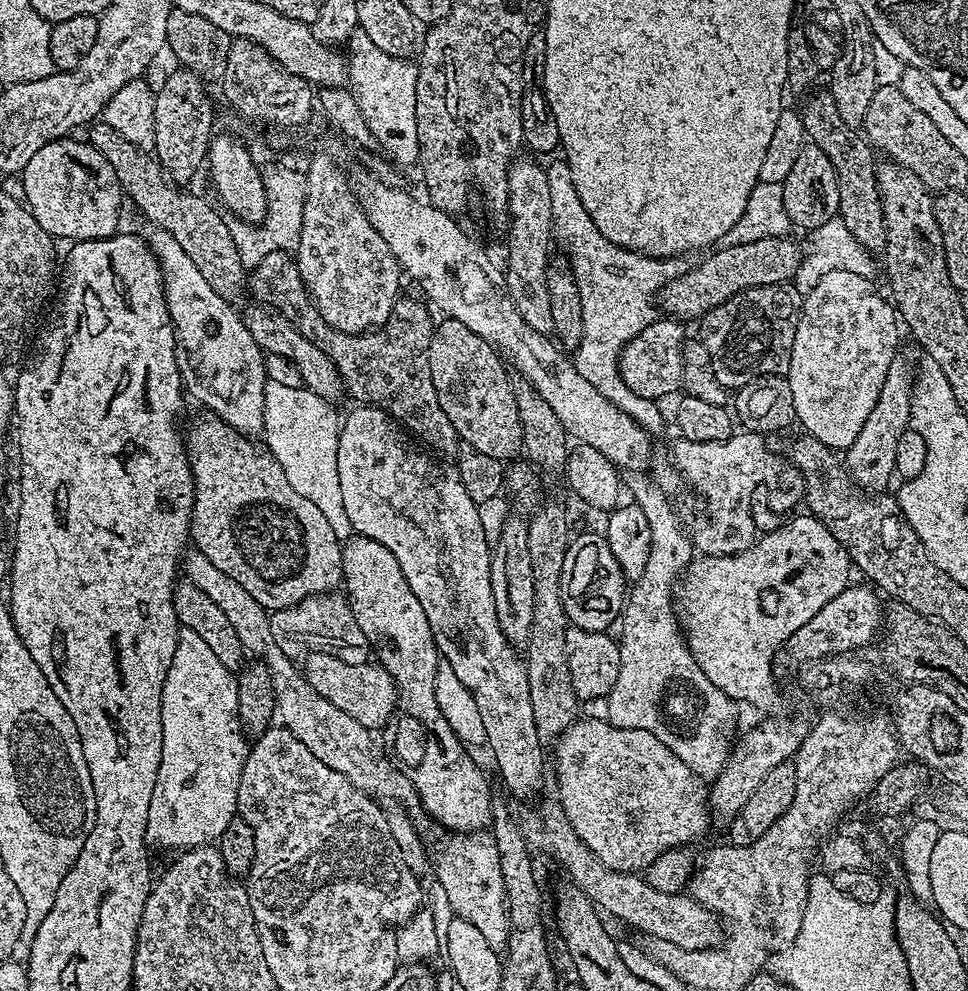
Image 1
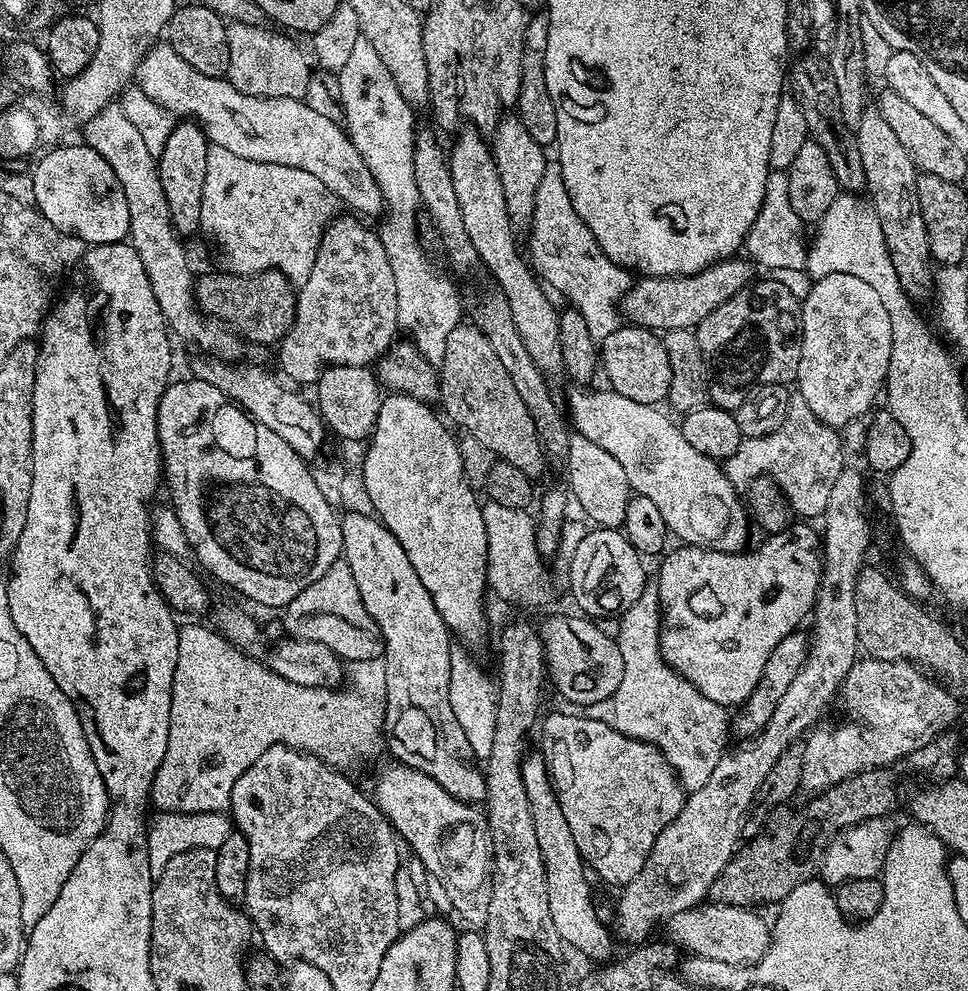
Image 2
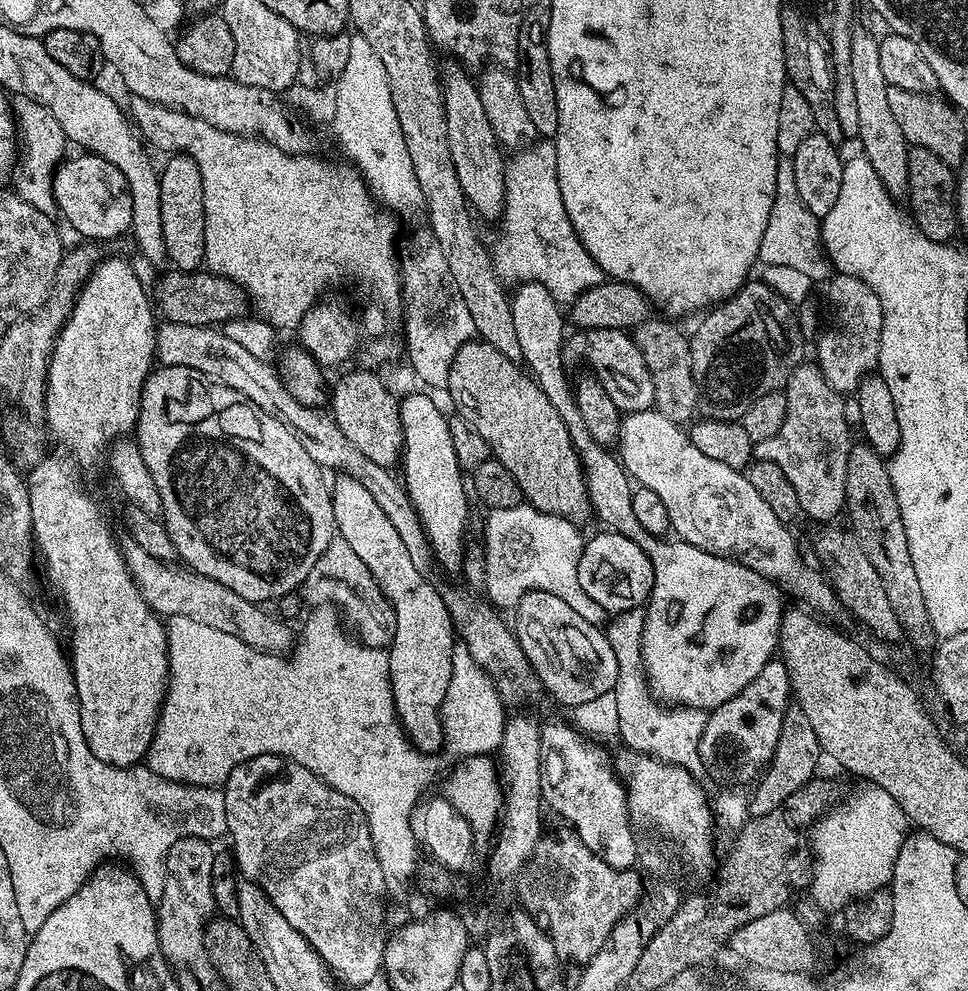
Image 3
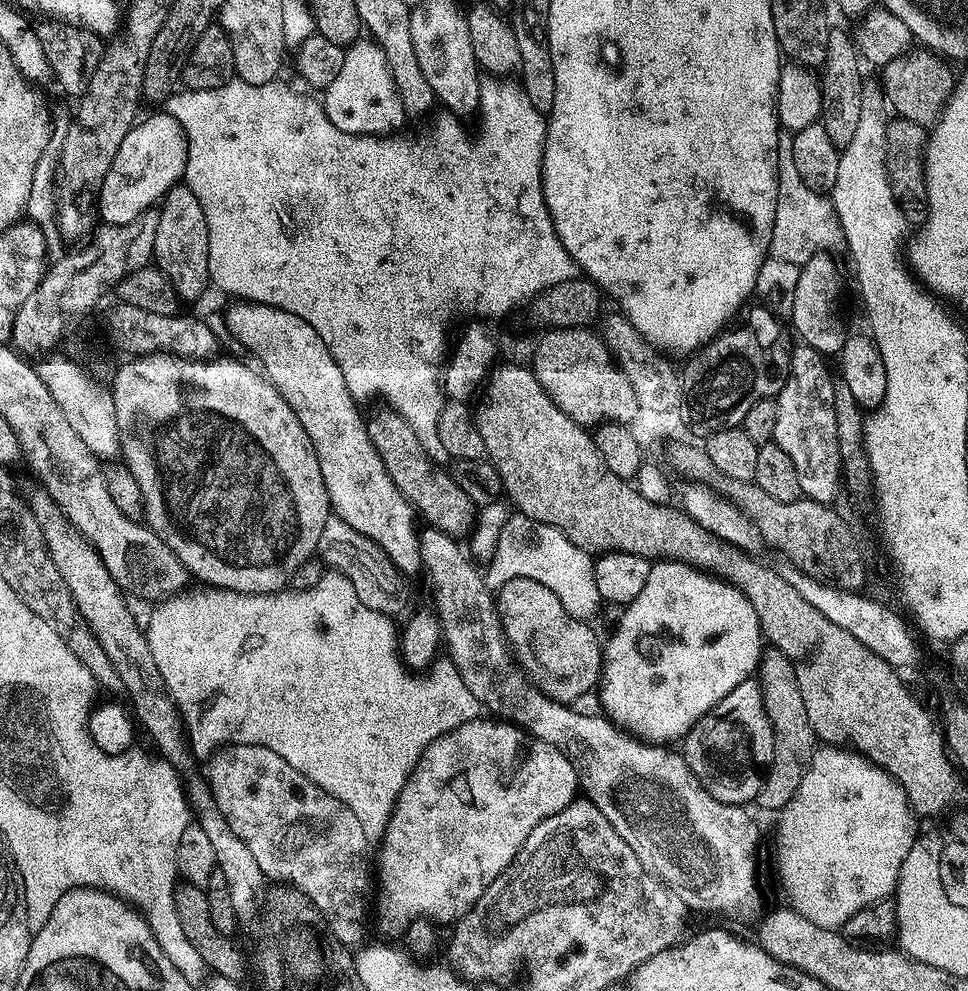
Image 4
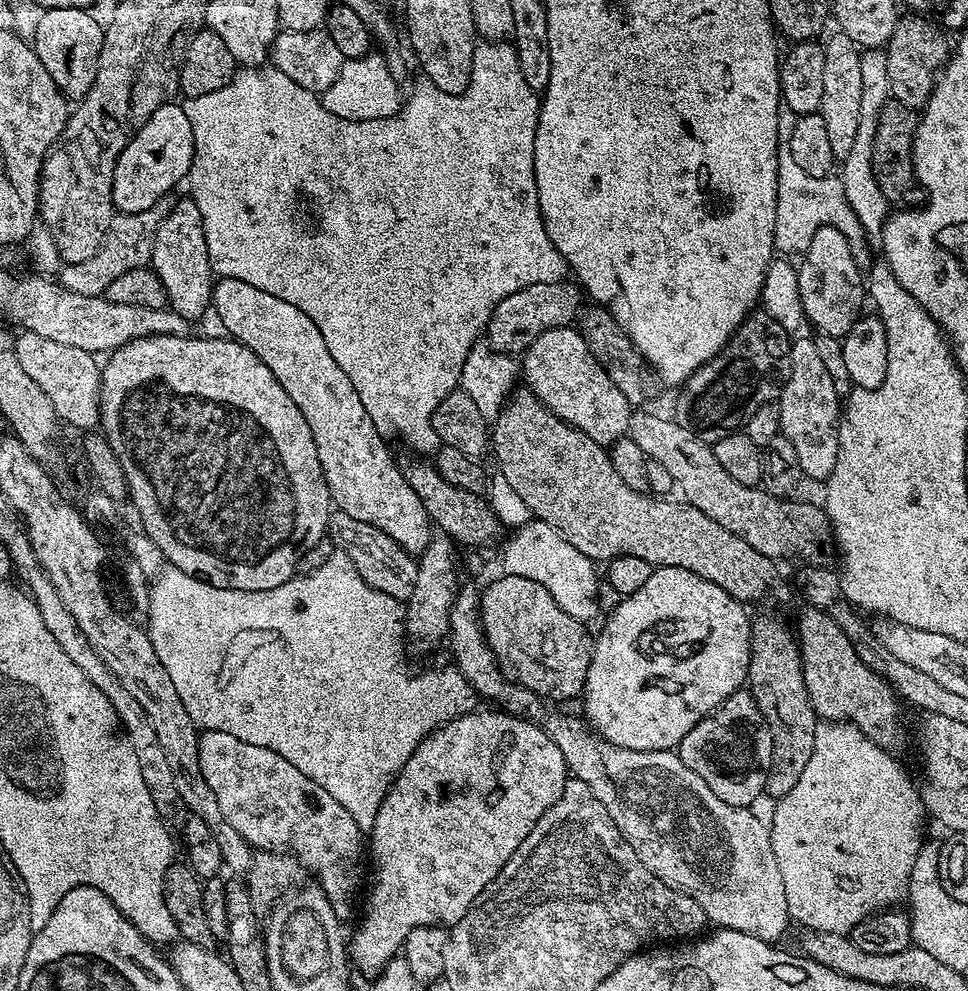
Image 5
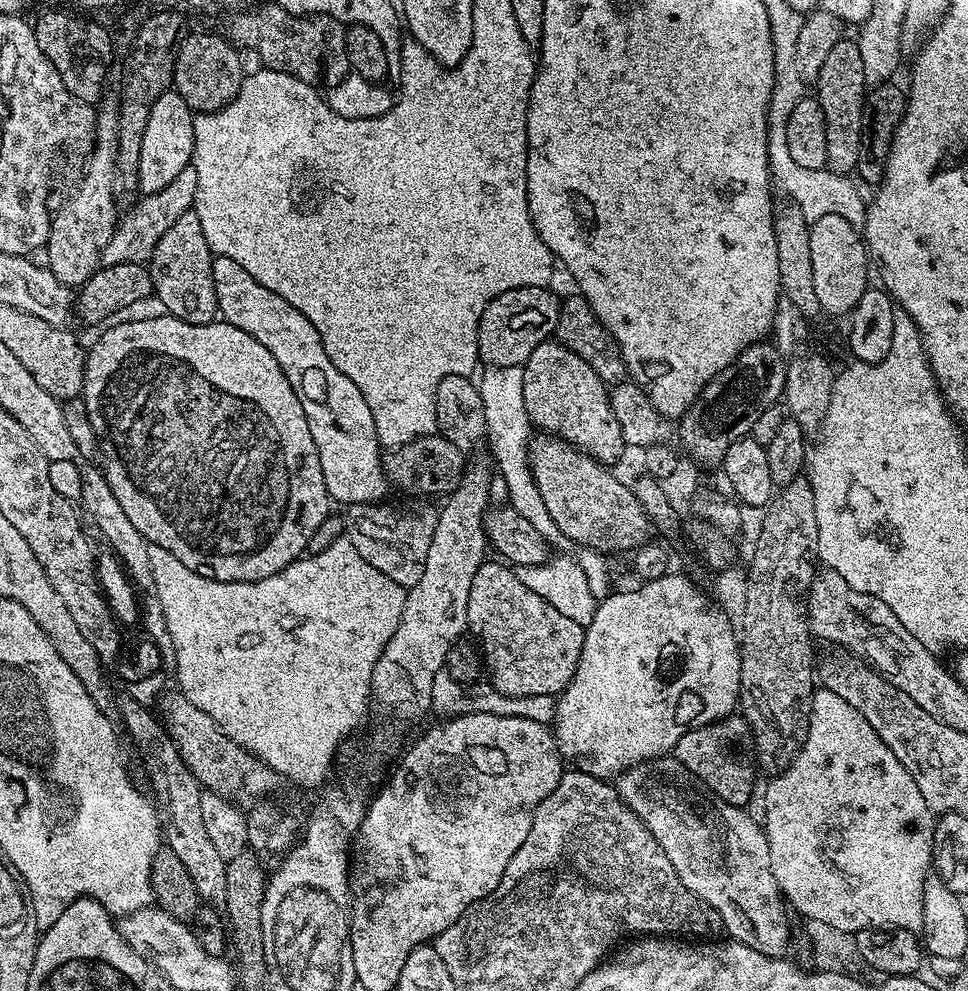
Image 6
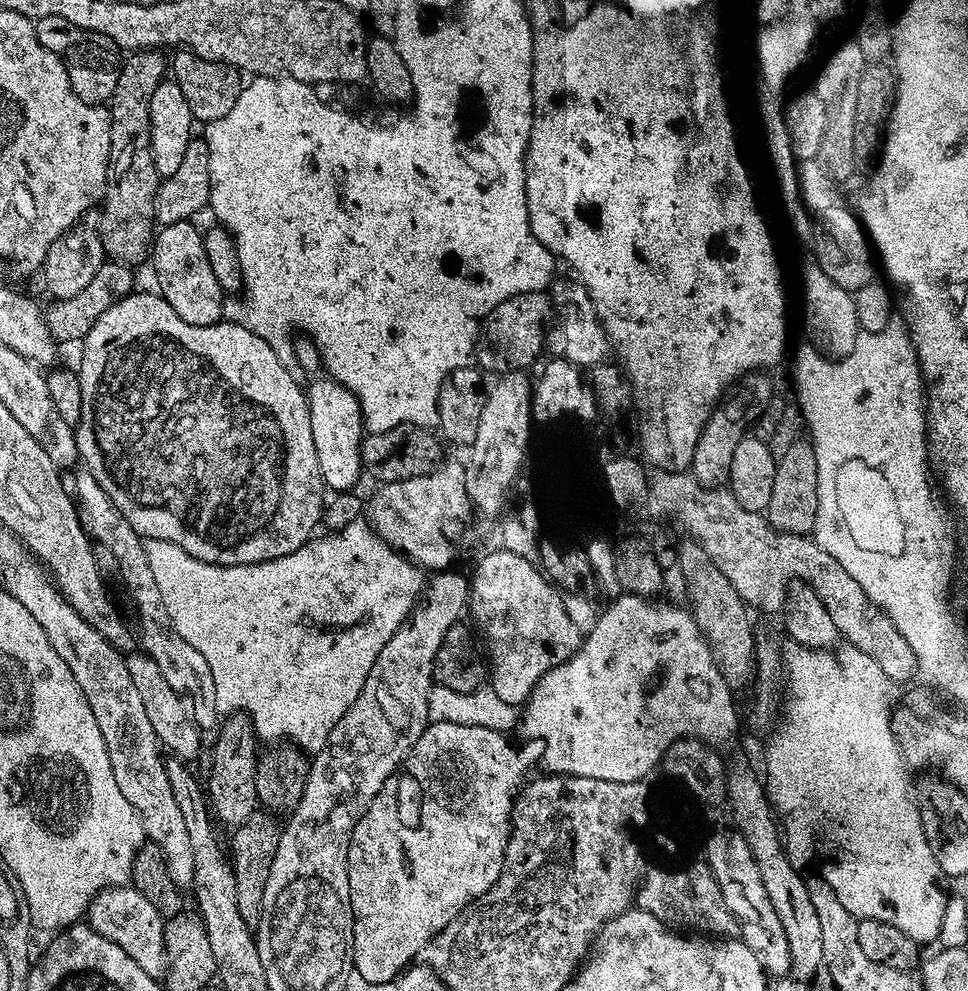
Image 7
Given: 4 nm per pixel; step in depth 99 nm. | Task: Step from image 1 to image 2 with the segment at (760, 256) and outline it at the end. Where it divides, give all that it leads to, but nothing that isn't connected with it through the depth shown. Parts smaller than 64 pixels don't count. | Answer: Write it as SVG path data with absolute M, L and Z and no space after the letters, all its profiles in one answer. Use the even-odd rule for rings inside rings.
M740 259L720 260L706 270L689 276L644 276L637 279L620 299L623 319L629 325L650 328L657 334L683 328L695 330L702 322L702 318L706 318L706 314L714 314L714 310L718 310L722 302L734 298L738 290L753 283L753 265L747 259Z

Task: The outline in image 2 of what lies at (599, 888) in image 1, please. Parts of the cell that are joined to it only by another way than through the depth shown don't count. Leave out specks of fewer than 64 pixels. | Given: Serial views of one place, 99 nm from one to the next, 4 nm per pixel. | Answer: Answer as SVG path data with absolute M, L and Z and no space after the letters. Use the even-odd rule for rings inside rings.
M701 902L690 910L682 910L680 914L669 917L666 921L666 927L668 927L667 939L679 949L687 950L694 956L715 958L717 962L726 962L727 964L757 964L766 954L769 946L772 945L772 928L769 921L767 924L756 912L759 911L752 908L739 908L733 904Z

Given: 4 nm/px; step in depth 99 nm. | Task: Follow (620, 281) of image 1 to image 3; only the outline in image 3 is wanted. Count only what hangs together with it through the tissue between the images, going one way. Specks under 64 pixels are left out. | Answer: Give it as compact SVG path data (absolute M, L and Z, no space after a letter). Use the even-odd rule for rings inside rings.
M540 138L528 147L517 151L504 170L504 215L498 224L500 237L490 248L492 261L500 279L509 285L540 283L557 302L571 302L586 290L603 284L606 277L598 262L590 258L586 246L582 246L566 214L566 202L562 202L558 186L555 143Z

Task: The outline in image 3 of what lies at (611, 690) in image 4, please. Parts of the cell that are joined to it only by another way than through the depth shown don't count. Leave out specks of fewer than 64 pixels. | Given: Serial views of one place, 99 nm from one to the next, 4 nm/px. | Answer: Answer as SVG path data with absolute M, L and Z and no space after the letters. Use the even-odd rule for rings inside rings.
M540 283L519 285L511 295L511 314L517 333L518 346L522 349L523 363L533 376L536 384L554 405L554 410L566 423L572 446L579 454L583 467L584 481L587 482L588 498L592 504L594 516L604 523L607 529L622 534L640 546L654 566L654 586L644 608L644 629L640 653L644 659L644 676L648 680L648 689L657 700L681 708L703 708L711 710L730 702L758 674L762 666L777 655L780 642L780 620L786 611L785 597L779 584L768 580L762 574L750 570L733 560L710 554L693 544L679 538L659 538L643 529L634 518L632 502L632 482L619 459L590 436L584 423L582 412L575 399L571 379L564 370L564 320L559 303Z

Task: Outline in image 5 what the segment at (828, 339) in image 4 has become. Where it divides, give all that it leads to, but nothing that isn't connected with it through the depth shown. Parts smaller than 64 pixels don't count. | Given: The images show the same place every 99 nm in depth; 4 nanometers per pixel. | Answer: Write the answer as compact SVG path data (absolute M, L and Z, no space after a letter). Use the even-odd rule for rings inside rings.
M820 228L810 246L802 253L804 262L797 267L799 300L805 319L812 322L821 335L835 339L849 333L859 318L859 308L866 298L864 278L852 253L852 244L847 235L838 228Z

